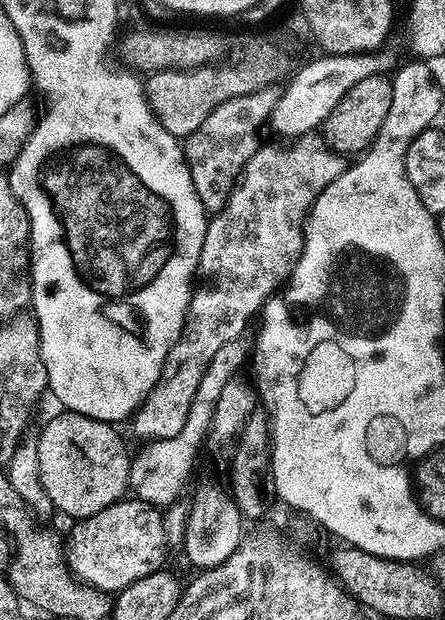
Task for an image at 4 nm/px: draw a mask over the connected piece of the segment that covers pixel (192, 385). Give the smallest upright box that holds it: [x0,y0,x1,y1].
[128,133,348,441]

